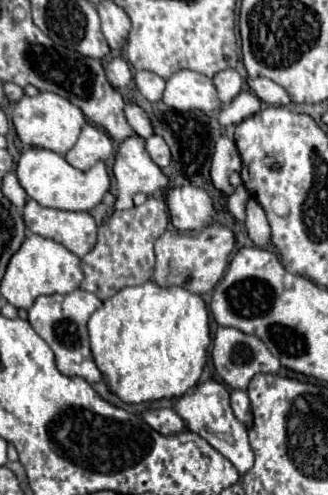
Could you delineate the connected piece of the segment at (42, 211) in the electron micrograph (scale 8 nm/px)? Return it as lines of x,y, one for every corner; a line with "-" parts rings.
28,199
22,217
28,231
64,245
78,257
92,251
96,243
96,223
90,213
48,209
34,199

